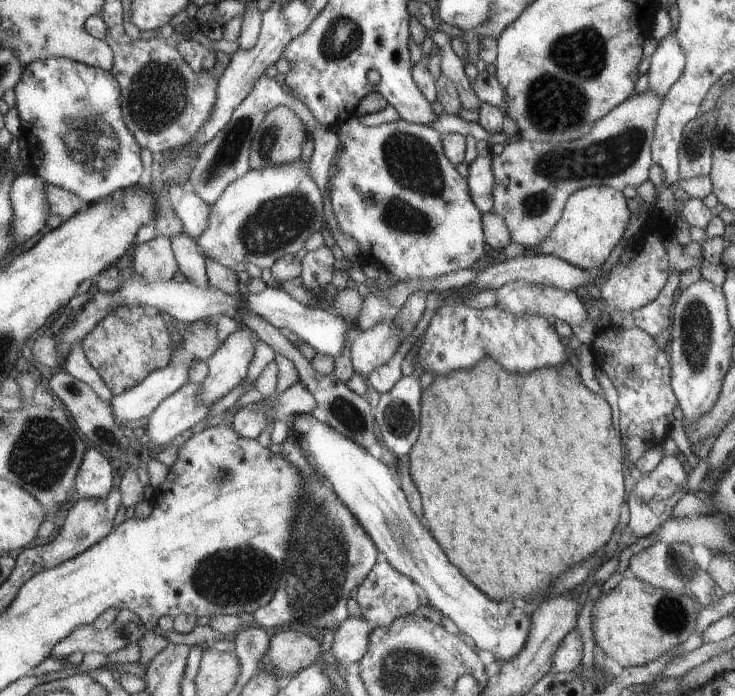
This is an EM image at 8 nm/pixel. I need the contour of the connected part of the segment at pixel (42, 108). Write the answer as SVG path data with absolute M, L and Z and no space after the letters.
M50 56L26 65L22 79L13 90L30 166L45 183L74 192L86 204L138 183L143 172L143 148L124 120L120 84L112 73L68 58Z

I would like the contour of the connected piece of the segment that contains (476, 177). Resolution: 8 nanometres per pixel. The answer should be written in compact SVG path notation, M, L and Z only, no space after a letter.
M480 153L469 165L466 178L472 202L480 209L480 212L492 211L492 190L495 188L495 176L492 172L491 154Z

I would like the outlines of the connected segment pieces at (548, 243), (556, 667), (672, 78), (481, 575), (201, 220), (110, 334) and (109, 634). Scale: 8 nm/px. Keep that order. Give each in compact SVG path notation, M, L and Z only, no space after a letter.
M597 185L588 186L571 195L563 209L563 216L560 216L559 224L552 228L552 232L544 242L536 246L525 246L513 241L502 252L508 259L512 259L526 255L528 250L534 250L534 254L556 256L582 270L598 268L606 262L618 240L624 236L628 222L630 222L630 212L622 191Z
M572 630L562 638L558 650L552 658L551 673L568 673L577 669L581 664L583 642L579 630Z
M668 34L659 41L658 48L651 56L648 69L648 90L665 96L680 79L686 65L686 54L676 40L676 34Z
M484 360L484 364L476 368L476 372L456 372L456 376L435 378L428 388L422 390L420 436L409 453L410 476L414 482L418 480L418 486L422 490L424 517L429 530L452 564L491 600L510 600L512 603L522 605L528 600L540 598L542 594L552 590L554 580L562 572L570 570L578 562L588 560L600 546L604 546L612 538L620 522L620 506L624 502L624 462L622 462L620 436L612 424L612 408L606 398L592 394L584 386L580 374L572 364L550 366L540 372L532 372L532 376L516 376L512 372L506 372L494 360Z
M185 189L173 208L176 220L192 239L198 238L208 228L210 206L204 204L194 192Z
M144 304L128 308L122 306L104 316L104 320L100 320L96 328L86 334L81 345L86 358L112 391L112 395L120 395L136 387L136 384L147 379L152 372L167 367L170 356L173 356L166 322L154 306Z
M122 609L106 629L96 630L92 625L74 628L66 638L52 648L48 658L64 660L77 651L83 654L90 652L114 654L130 644L136 644L146 632L138 614Z

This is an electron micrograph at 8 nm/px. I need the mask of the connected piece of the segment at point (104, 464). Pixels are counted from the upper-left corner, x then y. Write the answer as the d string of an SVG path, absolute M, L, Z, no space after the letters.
M87 449L79 473L75 477L75 492L80 499L106 498L114 486L111 466L98 450Z

